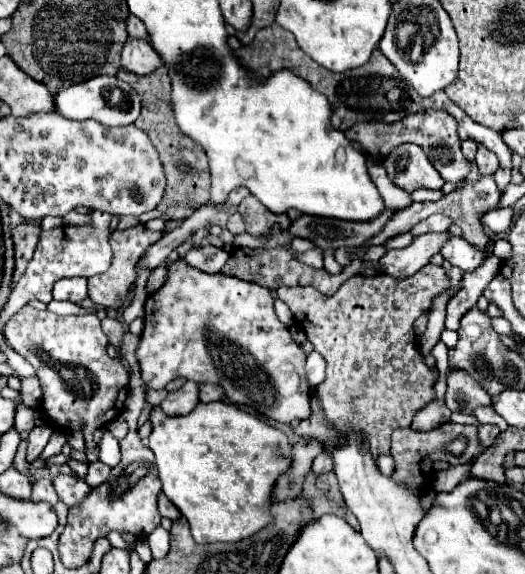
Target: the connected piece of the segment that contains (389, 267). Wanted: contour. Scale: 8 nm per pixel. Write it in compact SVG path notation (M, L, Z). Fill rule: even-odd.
M422 234L416 236L414 242L402 250L388 250L380 266L392 278L402 280L404 276L414 276L422 266L430 262L430 256L440 252L440 244L448 240L448 234Z

